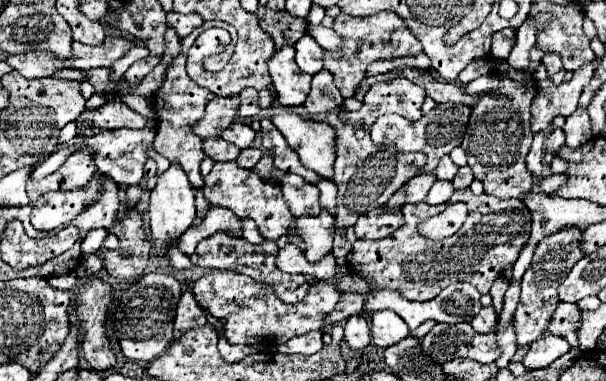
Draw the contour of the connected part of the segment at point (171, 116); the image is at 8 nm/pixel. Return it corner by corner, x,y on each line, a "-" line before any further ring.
197,27
186,37
182,39
182,51
174,57
174,61
170,63
164,83
160,85
160,89
154,93
154,107
156,107
156,117
160,121
160,125
168,125
168,161
176,163
184,169
184,173
188,175
190,183
194,189
202,189
204,187
204,177
200,175
200,161
206,157
202,151
202,139
196,137
192,133
192,125
204,115
204,107
206,103
214,97
208,89
202,89
198,85
194,85
194,81
190,81
188,73
186,73
186,57
188,57
188,49
192,47
192,43
199,36
200,27

